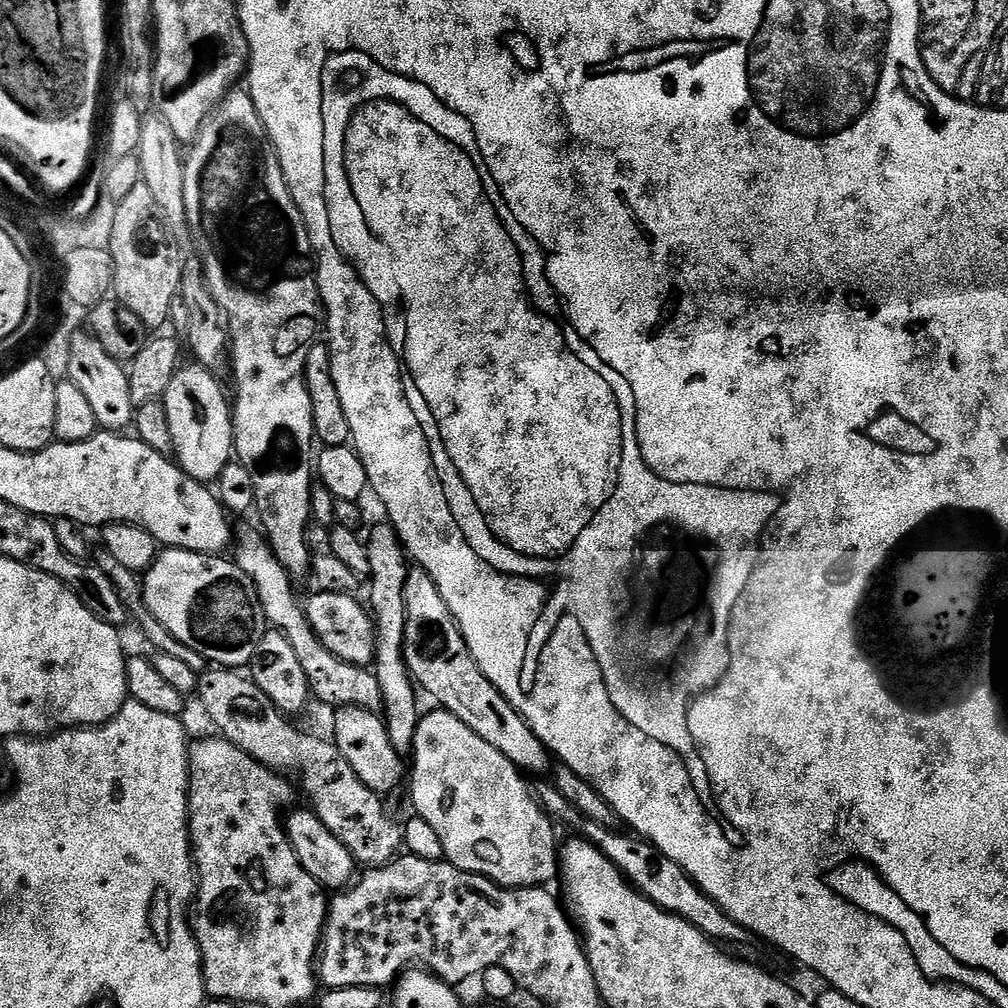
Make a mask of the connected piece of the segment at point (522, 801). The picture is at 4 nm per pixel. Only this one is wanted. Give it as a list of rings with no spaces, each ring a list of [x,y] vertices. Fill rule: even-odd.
[[[425,711],[418,722],[418,730],[414,734],[410,753],[410,784],[412,780],[412,804],[416,807],[415,815],[421,816],[438,833],[438,839],[442,841],[444,860],[453,864],[458,870],[473,872],[486,877],[487,880],[494,880],[502,888],[538,888],[551,885],[551,880],[555,881],[558,876],[558,843],[556,844],[556,832],[552,829],[554,821],[540,804],[537,793],[533,789],[532,792],[528,789],[528,784],[524,781],[527,780],[525,773],[516,768],[514,762],[510,762],[510,758],[506,758],[506,754],[494,750],[494,746],[490,746],[490,742],[486,742],[486,738],[478,738],[478,734],[474,734],[474,730],[470,730],[470,726],[466,726],[466,722],[462,722],[449,712],[435,711]]]

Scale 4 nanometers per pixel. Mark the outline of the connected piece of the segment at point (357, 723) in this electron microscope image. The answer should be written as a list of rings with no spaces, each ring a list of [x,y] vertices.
[[[346,706],[345,708],[335,709],[334,716],[336,716],[336,721],[333,722],[332,728],[336,731],[336,736],[334,735],[336,748],[342,754],[342,758],[346,758],[346,762],[350,762],[354,774],[358,774],[358,778],[362,778],[362,782],[371,792],[387,794],[387,792],[394,791],[403,780],[405,783],[405,761],[394,750],[394,746],[390,742],[390,734],[386,730],[383,719],[373,709]]]

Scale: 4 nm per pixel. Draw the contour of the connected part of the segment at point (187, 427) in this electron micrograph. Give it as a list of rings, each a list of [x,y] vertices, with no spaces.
[[[199,362],[181,367],[165,390],[162,403],[170,418],[170,436],[174,459],[190,478],[201,482],[219,481],[222,470],[234,456],[232,408],[224,397],[224,388],[213,373]]]

